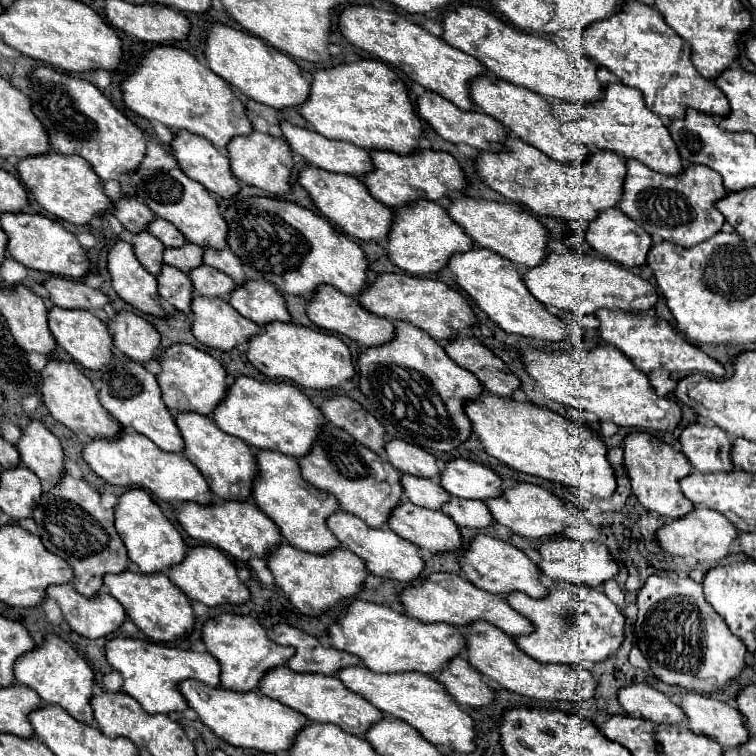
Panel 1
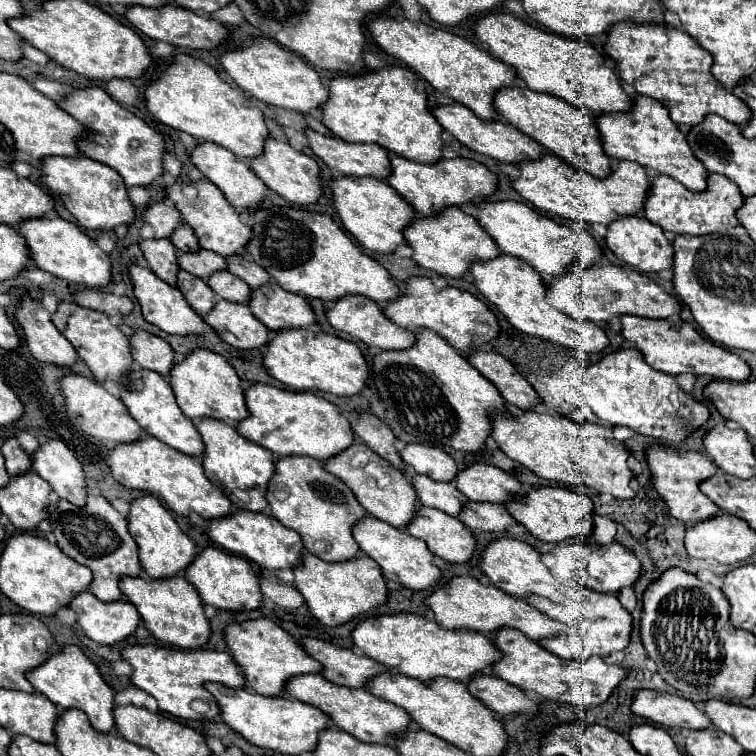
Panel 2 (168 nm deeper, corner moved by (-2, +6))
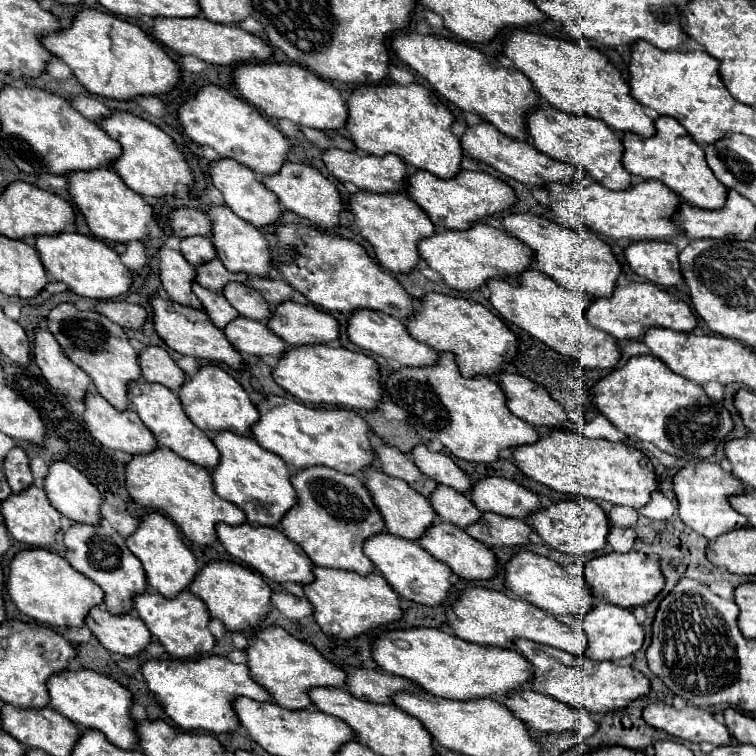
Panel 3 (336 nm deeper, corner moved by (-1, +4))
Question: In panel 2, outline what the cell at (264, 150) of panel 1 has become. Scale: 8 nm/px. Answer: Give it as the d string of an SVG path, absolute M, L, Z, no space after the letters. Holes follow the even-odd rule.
M269 138L265 142L265 154L261 158L251 160L251 170L267 184L267 188L277 192L281 198L285 198L293 206L315 204L323 194L323 188L321 188L321 182L319 182L317 162L311 156L297 152L289 144L273 140L273 138Z

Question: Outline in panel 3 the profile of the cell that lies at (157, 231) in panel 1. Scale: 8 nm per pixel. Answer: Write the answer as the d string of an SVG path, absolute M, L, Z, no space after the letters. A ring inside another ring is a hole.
M206 236L184 238L180 242L180 252L192 266L200 266L200 264L216 258L216 250L212 246L212 240Z

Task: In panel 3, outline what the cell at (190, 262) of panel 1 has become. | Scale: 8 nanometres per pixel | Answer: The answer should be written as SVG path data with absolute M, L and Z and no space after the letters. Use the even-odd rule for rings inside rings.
M218 258L196 268L196 282L214 292L220 292L228 282L248 282L248 280L250 280L250 276L244 272L240 274L240 272L226 270Z

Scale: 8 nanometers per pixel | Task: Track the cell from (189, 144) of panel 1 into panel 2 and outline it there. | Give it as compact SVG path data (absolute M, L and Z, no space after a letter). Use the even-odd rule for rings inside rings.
M199 142L197 148L191 152L191 160L207 176L207 180L211 180L217 188L221 188L225 198L235 208L257 208L265 200L267 186L261 182L261 178L257 178L257 174L247 166L247 162L239 160L227 148L221 148L217 144L213 144L213 142L209 142L209 144L207 142Z

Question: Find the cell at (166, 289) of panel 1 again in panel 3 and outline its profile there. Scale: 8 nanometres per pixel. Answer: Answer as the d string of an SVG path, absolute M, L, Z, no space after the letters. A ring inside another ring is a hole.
M196 282L192 284L192 292L198 296L204 312L218 328L224 328L232 318L238 316L238 312L226 302L226 298L220 292L208 292L208 288L200 288L200 284Z

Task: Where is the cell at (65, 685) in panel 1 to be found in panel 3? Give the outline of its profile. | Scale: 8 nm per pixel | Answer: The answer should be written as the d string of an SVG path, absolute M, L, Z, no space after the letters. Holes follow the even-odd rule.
M62 670L48 680L50 704L56 712L70 718L80 728L96 728L100 730L108 742L118 748L134 748L138 744L138 736L134 732L134 720L130 718L132 694L120 686L118 682L94 672L94 670Z

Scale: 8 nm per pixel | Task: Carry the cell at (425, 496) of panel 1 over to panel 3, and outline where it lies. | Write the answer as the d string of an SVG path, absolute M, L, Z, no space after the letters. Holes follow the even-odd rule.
M438 484L430 496L430 502L440 518L444 518L446 522L460 526L460 528L466 528L468 524L476 522L482 516L482 512L472 504L472 500L468 496L456 492L448 486Z

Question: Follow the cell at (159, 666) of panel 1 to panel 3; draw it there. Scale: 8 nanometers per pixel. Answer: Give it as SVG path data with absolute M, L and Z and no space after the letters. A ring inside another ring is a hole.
M208 656L198 660L146 660L142 664L144 680L152 694L160 696L166 714L184 730L210 730L214 734L234 732L238 726L232 700L236 696L248 696L252 700L268 700L268 692L260 688L246 664L234 664L226 656Z

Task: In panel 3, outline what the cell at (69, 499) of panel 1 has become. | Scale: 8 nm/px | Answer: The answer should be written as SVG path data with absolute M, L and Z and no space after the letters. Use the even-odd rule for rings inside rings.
M100 520L100 524L72 524L64 534L66 560L72 568L94 580L102 592L102 606L110 614L128 614L132 610L132 596L146 592L146 574L142 570L140 560L128 550L124 536L110 526L108 520Z

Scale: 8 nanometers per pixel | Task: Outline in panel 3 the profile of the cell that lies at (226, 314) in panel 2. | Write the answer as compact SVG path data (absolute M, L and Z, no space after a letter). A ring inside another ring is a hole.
M236 316L232 322L228 322L224 334L238 352L246 352L258 358L262 356L280 358L280 354L288 348L288 344L284 344L284 340L280 340L276 334L272 334L266 328L266 324L244 316Z

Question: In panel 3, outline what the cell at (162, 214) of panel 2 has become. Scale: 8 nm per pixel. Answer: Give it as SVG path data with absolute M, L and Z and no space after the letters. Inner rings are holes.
M176 208L168 214L168 222L172 232L178 238L188 238L188 236L210 236L210 220L204 216L202 210L192 210L192 208Z

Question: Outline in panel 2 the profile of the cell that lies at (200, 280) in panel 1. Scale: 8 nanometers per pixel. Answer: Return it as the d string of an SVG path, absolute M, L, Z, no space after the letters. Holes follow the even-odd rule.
M217 272L213 274L207 284L213 288L213 292L229 302L239 302L245 304L251 298L251 288L237 276L233 276L231 272Z

